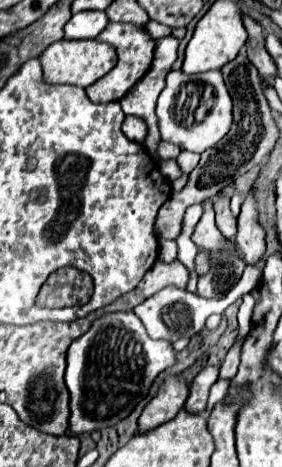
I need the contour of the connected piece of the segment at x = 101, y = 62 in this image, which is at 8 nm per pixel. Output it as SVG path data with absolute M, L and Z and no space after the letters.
M96 39L88 40L59 40L53 42L49 48L45 48L45 54L39 56L39 62L43 66L45 82L49 84L73 84L87 88L95 84L99 78L103 78L117 62L115 48Z

